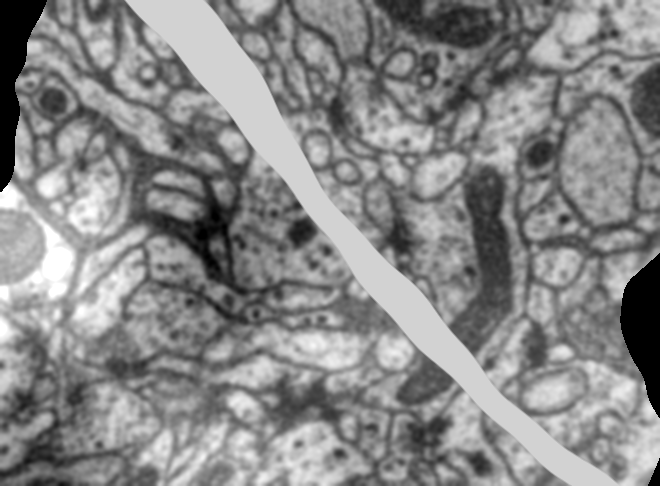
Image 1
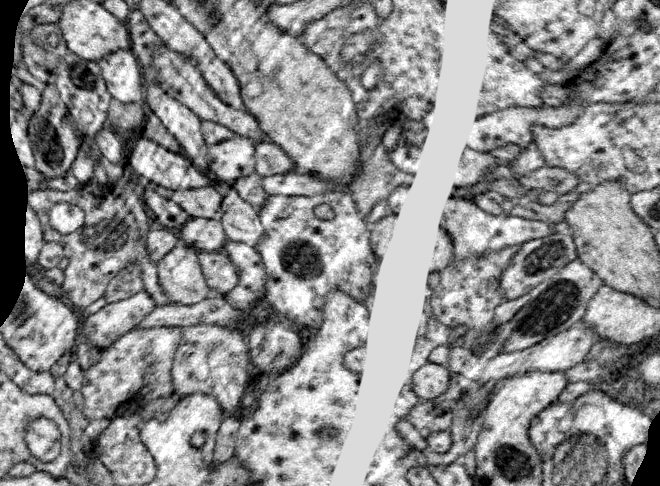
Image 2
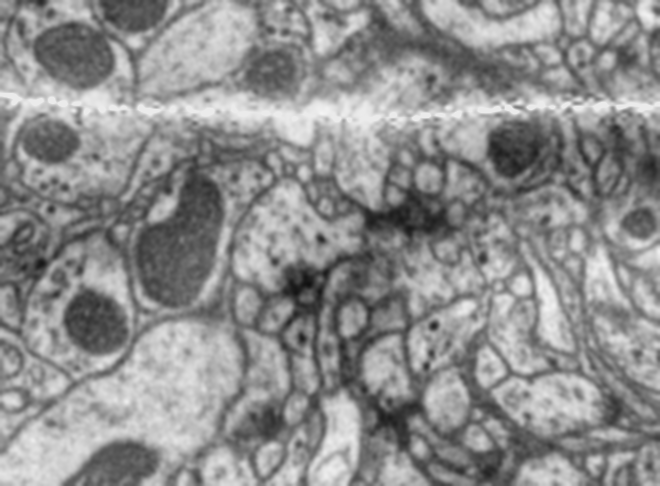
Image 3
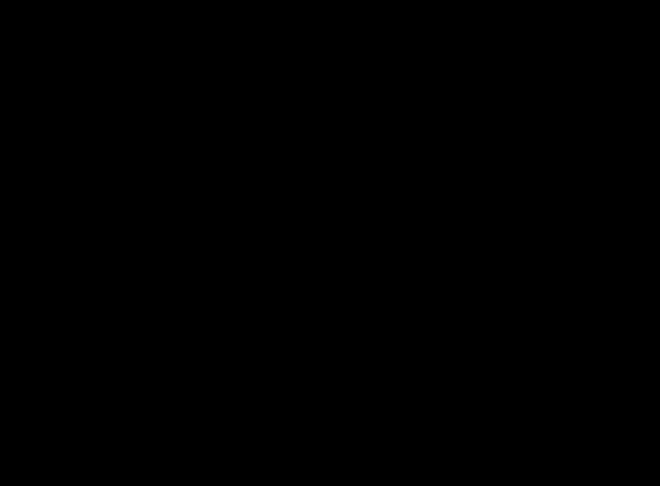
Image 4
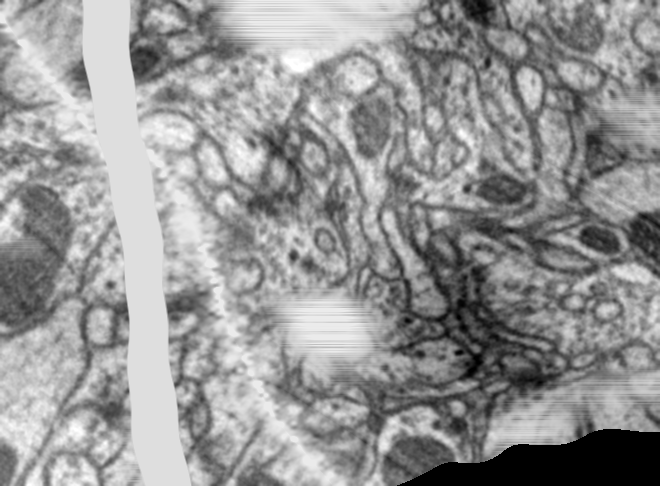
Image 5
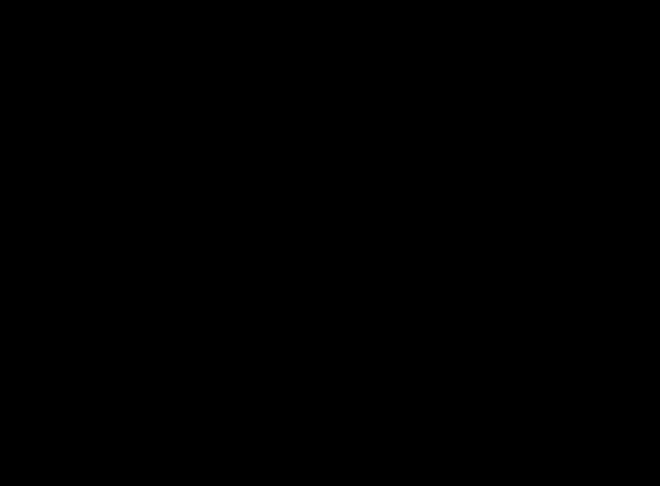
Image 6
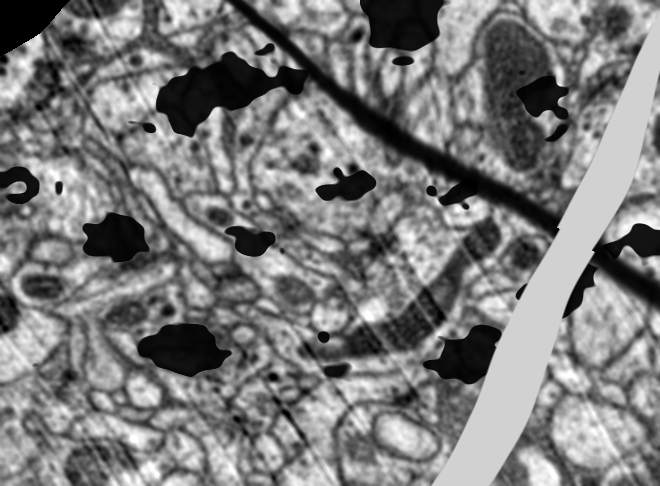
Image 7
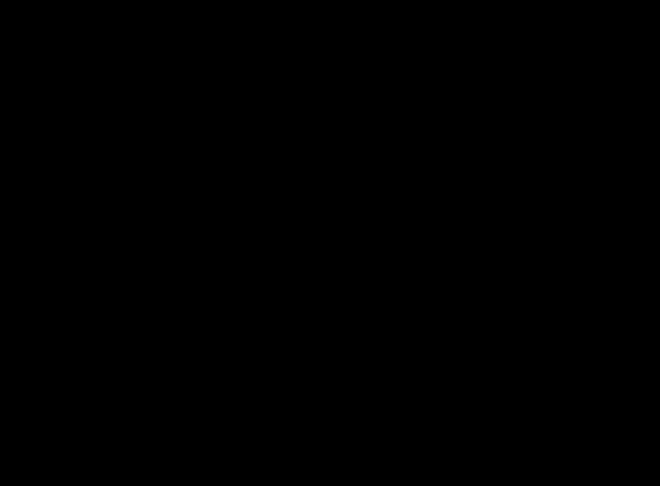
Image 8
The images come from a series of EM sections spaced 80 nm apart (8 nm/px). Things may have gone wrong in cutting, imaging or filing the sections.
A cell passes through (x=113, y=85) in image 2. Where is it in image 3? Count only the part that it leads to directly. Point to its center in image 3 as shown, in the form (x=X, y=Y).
(x=284, y=484)

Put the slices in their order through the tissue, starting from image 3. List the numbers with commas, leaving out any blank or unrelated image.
3, 5, 7, 1, 2

